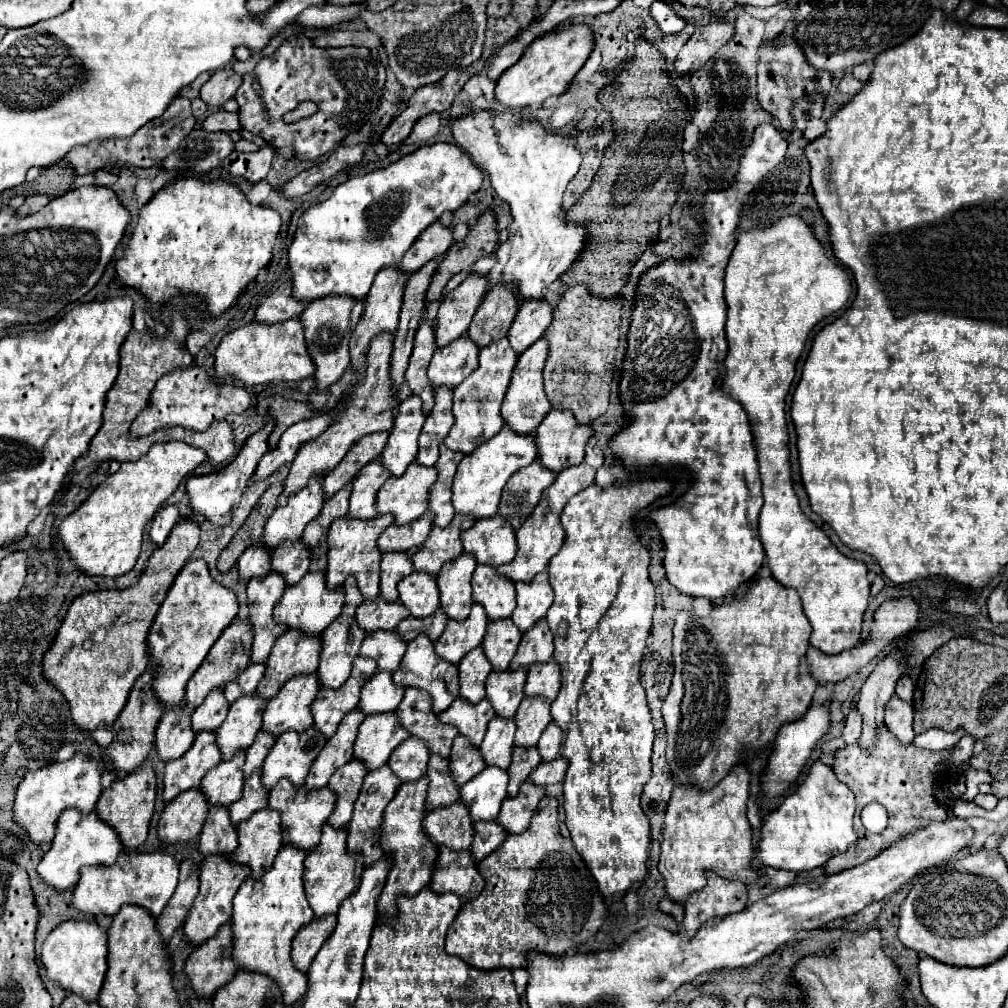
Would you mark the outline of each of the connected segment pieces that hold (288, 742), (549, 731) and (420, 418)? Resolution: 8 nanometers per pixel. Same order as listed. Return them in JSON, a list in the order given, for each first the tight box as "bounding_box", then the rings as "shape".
[{"bounding_box":[262,728,326,788],"shape":[[[308,728],[306,732],[302,732],[302,740],[296,732],[284,732],[282,736],[278,736],[262,766],[264,788],[274,788],[282,778],[290,780],[294,786],[302,786],[310,764],[324,744],[326,740],[316,728]]]},{"bounding_box":[536,722,562,762],"shape":[[[550,722],[546,726],[546,730],[542,732],[538,746],[536,746],[542,762],[550,762],[550,760],[558,758],[560,756],[560,744],[562,744],[562,730],[554,722]]]},{"bounding_box":[378,396,424,476],"shape":[[[410,396],[398,406],[388,442],[378,456],[382,466],[390,470],[392,476],[402,476],[408,464],[414,462],[418,452],[418,432],[422,430],[424,420],[422,400],[418,396]]]}]

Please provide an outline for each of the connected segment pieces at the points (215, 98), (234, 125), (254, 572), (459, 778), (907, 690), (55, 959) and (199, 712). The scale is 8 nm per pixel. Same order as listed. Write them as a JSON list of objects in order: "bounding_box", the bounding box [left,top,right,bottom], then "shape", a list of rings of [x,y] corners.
[{"bounding_box":[200,68,242,108],"shape":[[[224,68],[222,72],[214,72],[212,78],[202,86],[200,98],[210,108],[222,108],[228,102],[238,86],[242,84],[242,76],[238,76],[232,68]]]},{"bounding_box":[202,110,242,132],"shape":[[[218,110],[218,112],[214,112],[214,114],[210,114],[204,122],[202,122],[202,126],[204,126],[204,130],[212,130],[212,132],[216,132],[216,130],[226,130],[226,132],[230,132],[230,130],[240,130],[242,126],[240,126],[240,120],[238,120],[238,114],[234,114],[234,112],[226,112],[226,110]]]},{"bounding_box":[238,544,270,582],"shape":[[[262,544],[250,546],[240,558],[238,558],[238,578],[250,582],[252,578],[262,580],[270,572],[270,554]]]},{"bounding_box":[450,736,486,788],"shape":[[[456,736],[450,752],[450,776],[454,784],[460,788],[466,780],[472,780],[478,772],[486,768],[478,748],[470,744],[464,736]]]},{"bounding_box":[896,676,914,702],"shape":[[[900,676],[898,684],[896,684],[896,694],[906,700],[906,702],[912,702],[912,696],[914,696],[914,680],[910,676]]]},{"bounding_box":[40,920,108,1002],"shape":[[[82,920],[62,922],[44,940],[40,962],[46,970],[46,976],[52,982],[60,984],[64,990],[72,994],[78,994],[84,1000],[96,1002],[104,982],[106,968],[108,968],[106,966],[106,932],[94,922],[82,922]]]},{"bounding_box":[192,690,230,732],"shape":[[[222,690],[210,692],[206,700],[192,712],[192,730],[198,732],[214,732],[228,714],[230,704],[226,704],[226,698],[222,696]]]}]

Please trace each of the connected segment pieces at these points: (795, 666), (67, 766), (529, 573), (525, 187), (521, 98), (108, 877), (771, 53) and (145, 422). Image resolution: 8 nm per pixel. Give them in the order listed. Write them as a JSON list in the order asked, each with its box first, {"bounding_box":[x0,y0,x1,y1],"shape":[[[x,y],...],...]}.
[{"bounding_box":[662,576,818,788],"shape":[[[772,576],[754,580],[740,598],[714,604],[712,614],[706,618],[682,616],[678,612],[672,640],[674,678],[662,706],[668,736],[666,760],[676,782],[694,782],[702,788],[712,788],[740,760],[738,750],[742,746],[750,744],[746,758],[754,758],[758,750],[776,738],[780,726],[804,716],[818,686],[810,678],[804,658],[810,634],[812,626],[802,612],[798,592],[778,584]]]},{"bounding_box":[14,754,102,844],"shape":[[[74,754],[70,760],[26,772],[16,790],[14,822],[28,832],[28,838],[34,844],[50,844],[54,838],[54,820],[58,820],[60,812],[66,808],[78,808],[82,814],[90,814],[100,798],[100,792],[102,784],[98,762],[84,754]]]},{"bounding_box":[498,444,604,582],"shape":[[[588,444],[586,446],[586,456],[582,460],[582,464],[578,466],[570,466],[566,470],[562,470],[556,480],[552,482],[552,486],[548,486],[544,492],[542,492],[542,498],[538,502],[538,506],[534,508],[534,512],[526,518],[526,522],[522,524],[522,528],[516,532],[516,538],[518,538],[518,552],[516,552],[516,558],[510,562],[510,564],[504,564],[498,568],[498,574],[500,576],[506,576],[510,578],[512,582],[530,582],[536,574],[540,574],[542,570],[548,568],[548,562],[550,558],[562,548],[562,528],[560,528],[560,514],[566,506],[566,502],[578,492],[578,490],[584,490],[588,486],[594,484],[594,474],[596,470],[604,464],[604,454],[598,446],[594,444]]]},{"bounding_box":[452,110,586,302],"shape":[[[488,110],[472,112],[466,118],[458,118],[452,126],[454,140],[458,146],[462,146],[474,160],[474,164],[482,170],[488,172],[490,184],[496,190],[496,194],[508,204],[514,224],[510,226],[508,240],[498,246],[494,252],[496,264],[488,272],[488,290],[492,290],[498,284],[508,284],[516,292],[518,302],[528,302],[528,300],[540,300],[546,292],[546,288],[570,268],[570,264],[578,258],[582,250],[582,242],[586,242],[586,230],[580,226],[570,226],[566,224],[566,212],[562,210],[562,194],[568,186],[568,182],[574,178],[574,174],[580,168],[582,156],[574,148],[574,138],[562,138],[556,134],[546,132],[536,120],[524,118],[522,114],[512,114],[512,112],[502,112],[494,114]]]},{"bounding_box":[496,26,592,108],"shape":[[[566,26],[560,32],[550,32],[542,38],[536,38],[522,58],[502,72],[496,80],[496,100],[508,108],[526,108],[526,106],[542,106],[548,98],[560,96],[572,76],[584,66],[592,52],[590,30],[584,26]]]},{"bounding_box":[72,852,178,918],"shape":[[[122,852],[110,868],[82,868],[74,886],[72,906],[82,914],[114,916],[120,906],[134,904],[148,910],[154,918],[160,916],[178,884],[178,862],[170,854],[128,854]]]},{"bounding_box":[758,36,832,132],"shape":[[[776,36],[760,48],[758,102],[766,112],[772,114],[772,118],[776,118],[778,126],[784,132],[804,132],[812,118],[820,118],[830,88],[832,74],[810,68],[802,52],[798,52],[798,46],[794,46],[794,38]]]},{"bounding_box":[130,366,252,438],"shape":[[[190,366],[186,370],[174,370],[156,382],[156,386],[150,394],[148,406],[138,414],[138,418],[130,426],[130,436],[134,436],[134,438],[148,436],[154,430],[168,428],[168,426],[182,426],[182,428],[204,432],[212,426],[214,420],[224,420],[226,416],[240,414],[250,404],[252,404],[250,396],[244,388],[216,384],[198,366]]]}]

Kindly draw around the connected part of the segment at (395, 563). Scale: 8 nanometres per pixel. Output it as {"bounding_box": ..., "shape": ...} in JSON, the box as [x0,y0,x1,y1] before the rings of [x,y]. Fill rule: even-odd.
{"bounding_box":[380,552,414,600],"shape":[[[386,552],[382,554],[380,562],[382,574],[380,574],[380,598],[382,600],[398,600],[398,590],[396,584],[414,572],[414,566],[410,564],[406,554],[396,554],[396,552]]]}

